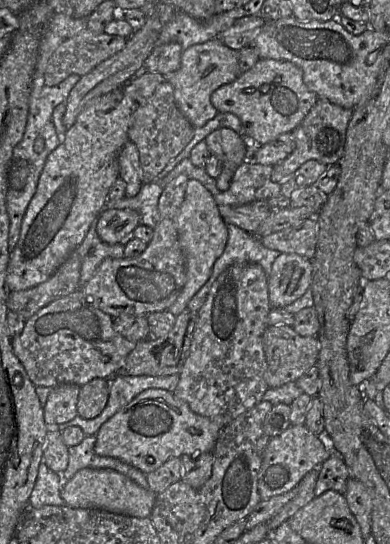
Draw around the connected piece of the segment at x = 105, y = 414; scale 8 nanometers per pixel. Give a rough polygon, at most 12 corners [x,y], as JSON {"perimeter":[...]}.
{"perimeter":[[116,374],[108,402],[93,419],[77,415],[61,425],[80,427],[86,436],[147,389],[177,387],[179,374]]}

